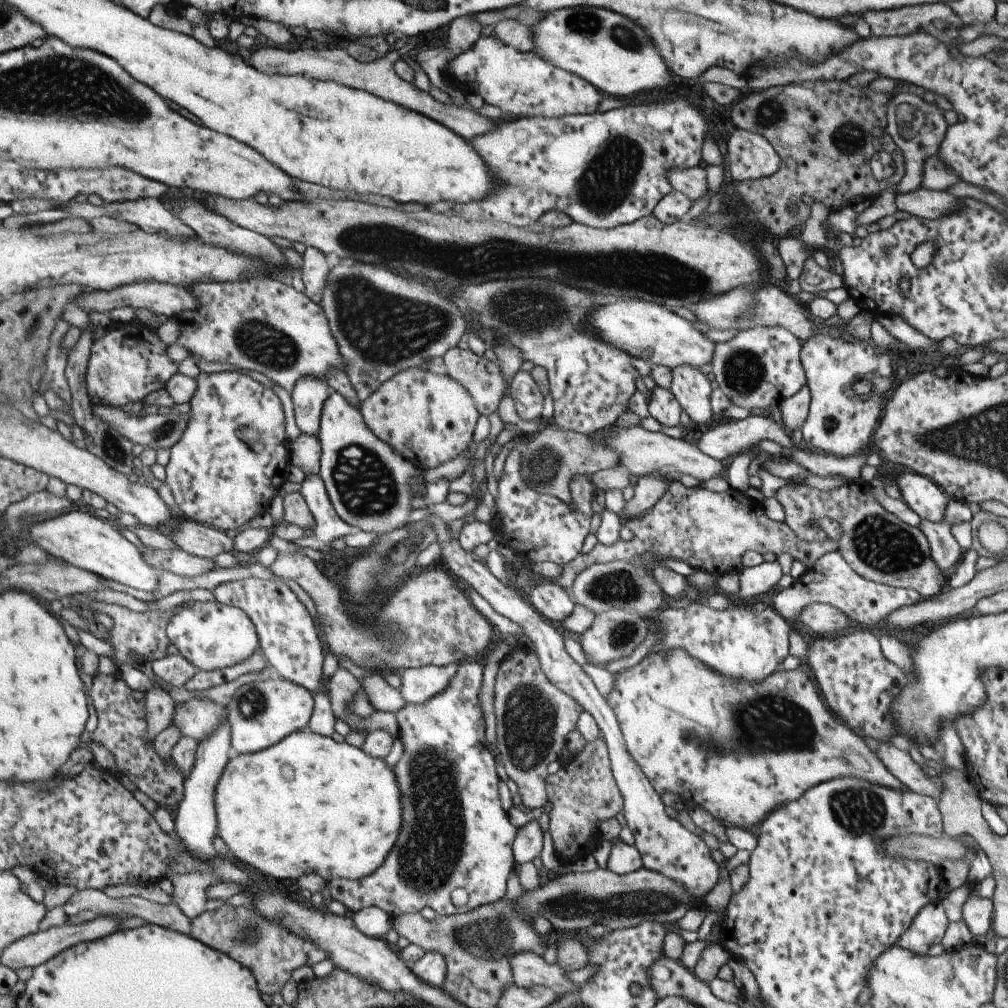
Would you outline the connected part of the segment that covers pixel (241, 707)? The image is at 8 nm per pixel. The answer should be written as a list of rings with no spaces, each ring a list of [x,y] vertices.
[[[285,679],[251,681],[239,685],[226,705],[232,753],[252,753],[279,742],[289,733],[307,726],[313,708],[311,693]]]

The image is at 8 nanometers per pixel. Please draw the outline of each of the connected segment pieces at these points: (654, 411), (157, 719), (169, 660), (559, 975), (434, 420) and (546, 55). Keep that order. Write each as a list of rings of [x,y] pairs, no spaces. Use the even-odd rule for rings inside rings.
[[[653,387],[644,392],[648,414],[662,426],[678,426],[681,418],[681,405],[669,389]]]
[[[153,685],[144,696],[146,739],[155,742],[158,734],[172,722],[174,702],[161,687]]]
[[[169,654],[151,661],[151,670],[157,678],[172,686],[183,686],[197,669],[181,654]]]
[[[519,951],[513,953],[508,960],[512,982],[518,987],[544,986],[559,995],[571,992],[578,986],[567,981],[564,971],[555,964],[546,964],[534,952]]]
[[[418,367],[398,372],[385,383],[378,386],[365,400],[359,402],[359,412],[364,423],[373,434],[396,450],[422,472],[434,469],[440,464],[453,460],[468,447],[472,439],[477,417],[480,415],[466,388],[451,377],[433,374]]]
[[[601,7],[564,8],[545,14],[530,26],[530,35],[531,51],[546,63],[581,77],[610,98],[665,91],[670,84],[667,66],[637,23]]]

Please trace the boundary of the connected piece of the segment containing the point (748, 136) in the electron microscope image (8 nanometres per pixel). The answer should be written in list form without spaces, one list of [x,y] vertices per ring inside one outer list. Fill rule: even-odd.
[[[736,128],[725,144],[726,178],[728,181],[755,180],[771,176],[780,164],[768,140],[757,133]]]

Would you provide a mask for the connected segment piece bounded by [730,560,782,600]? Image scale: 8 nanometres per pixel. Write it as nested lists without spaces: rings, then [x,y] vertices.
[[[758,560],[753,567],[742,569],[739,578],[739,592],[731,595],[731,598],[749,598],[765,594],[771,586],[779,582],[781,569],[777,561],[766,562]]]

